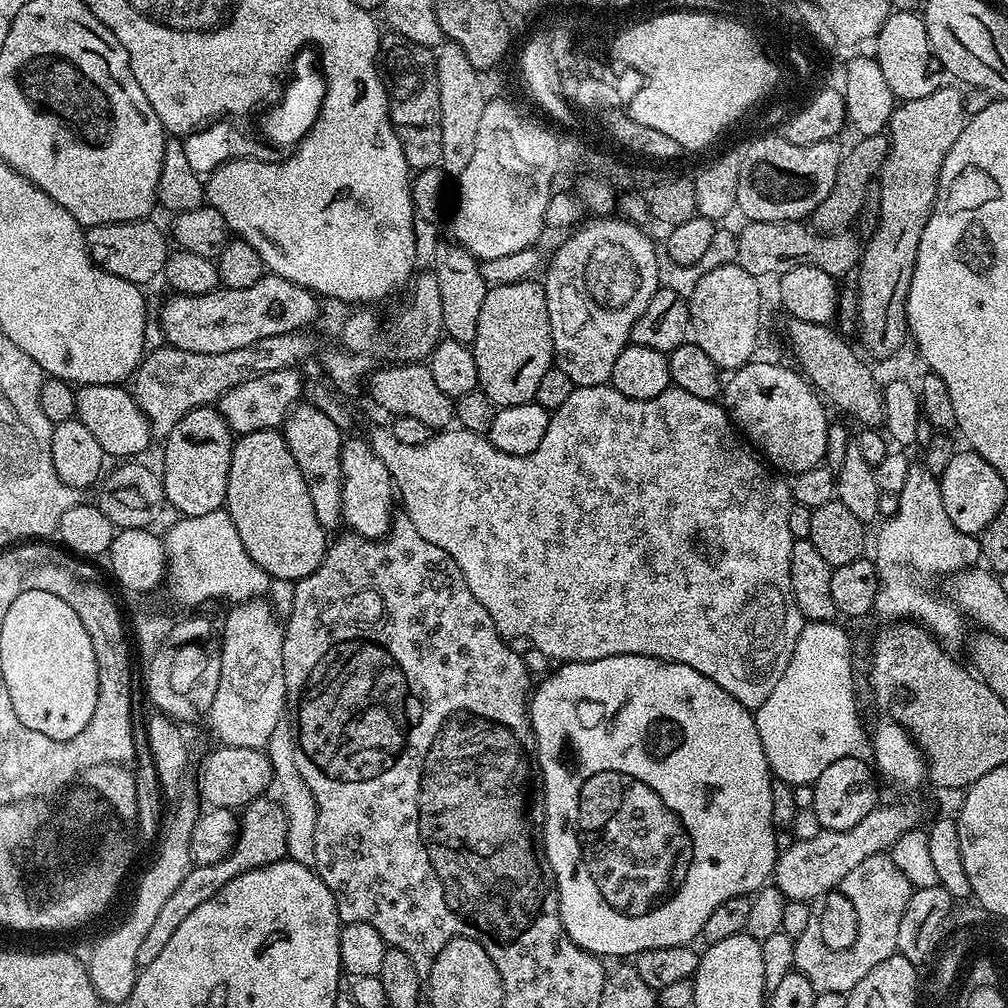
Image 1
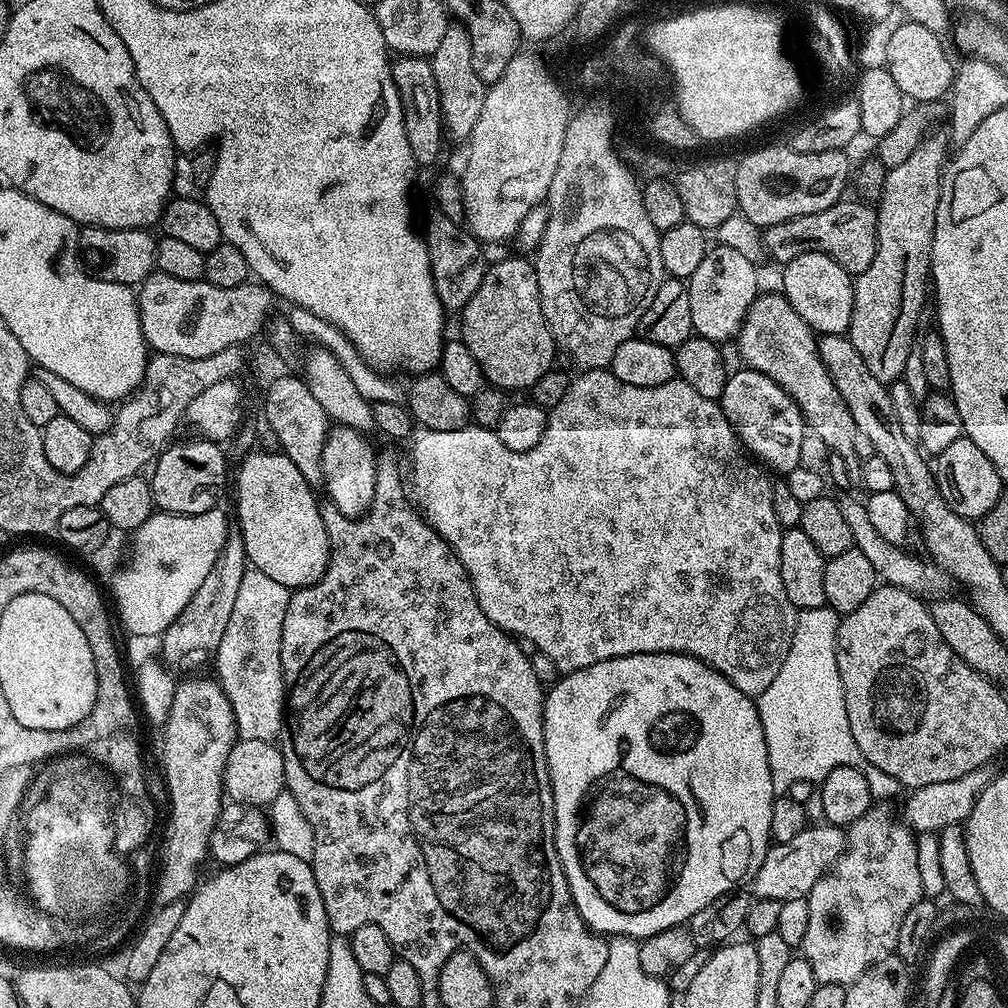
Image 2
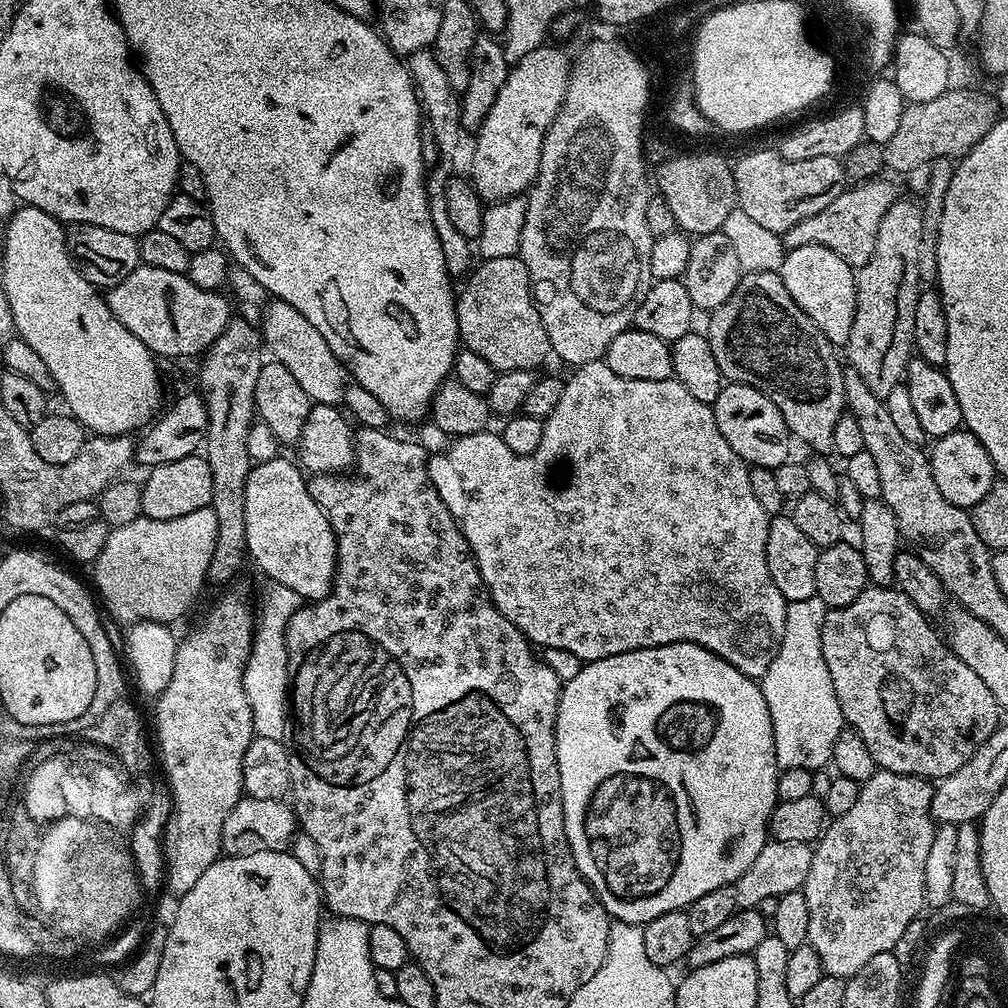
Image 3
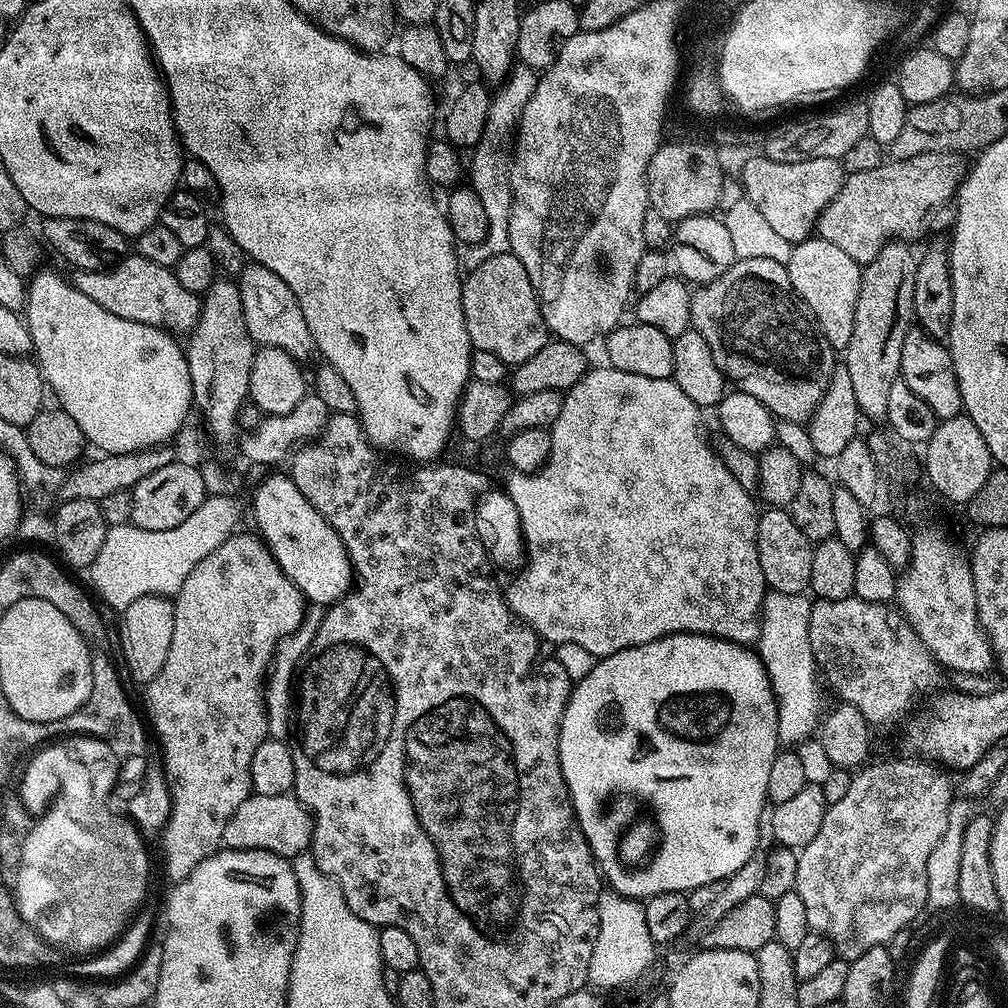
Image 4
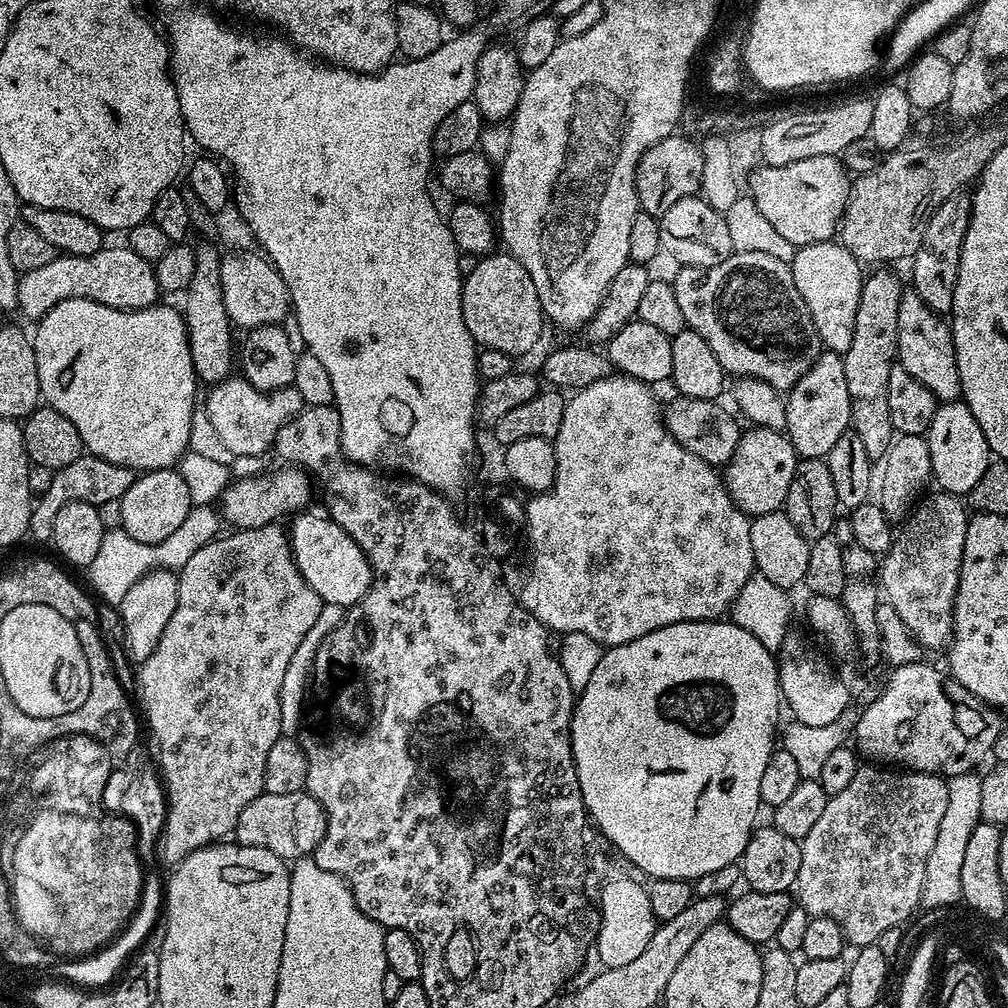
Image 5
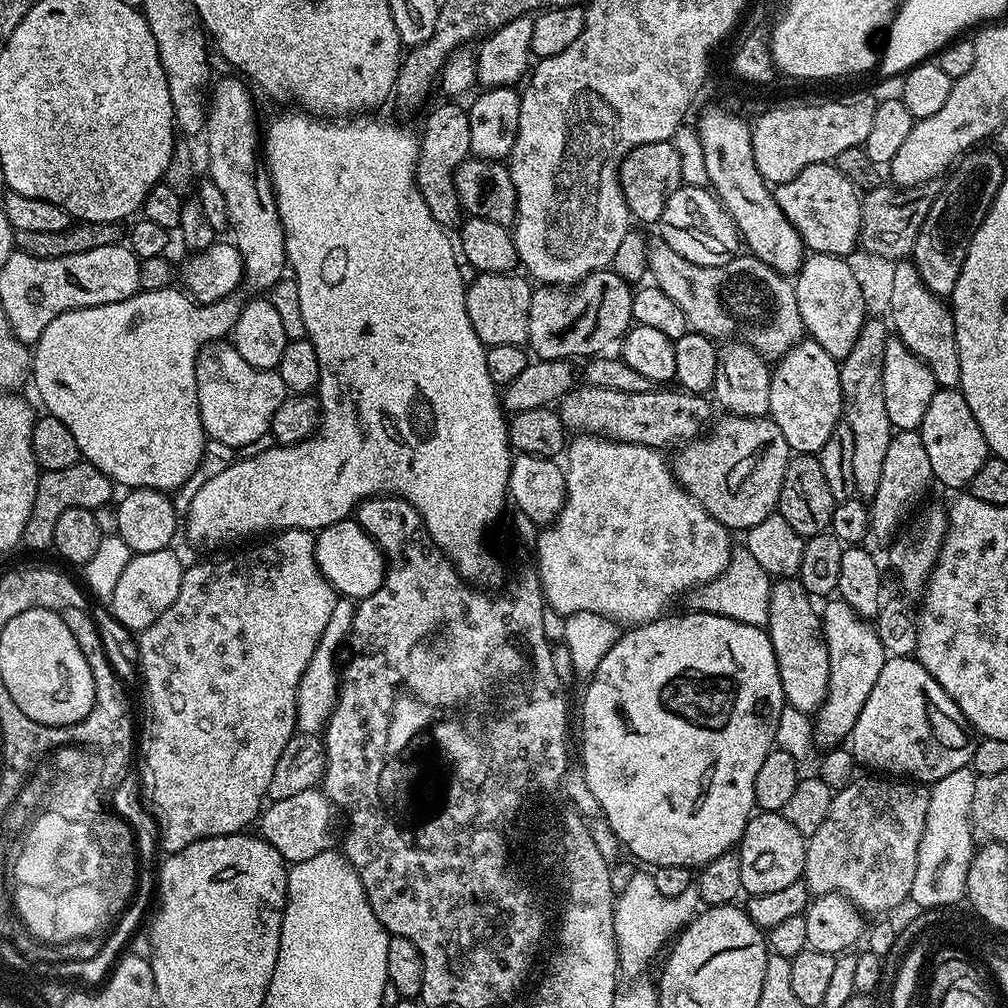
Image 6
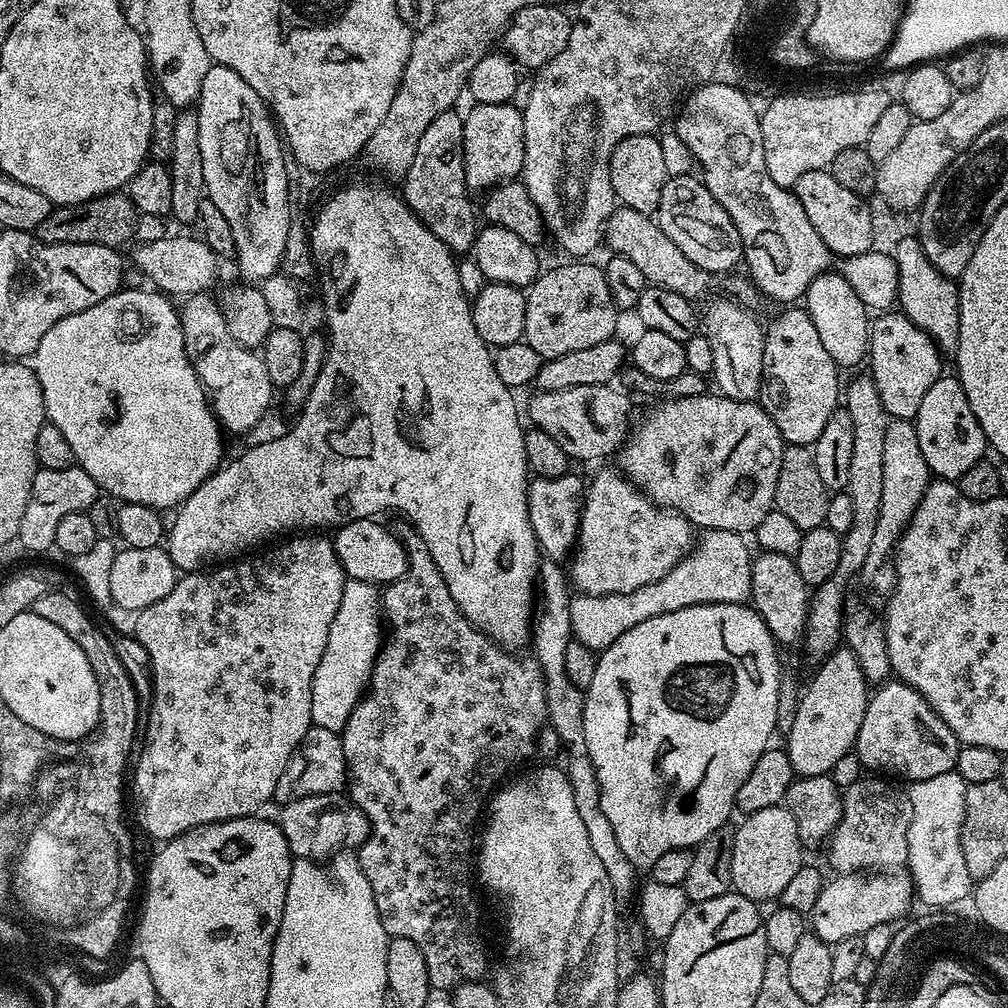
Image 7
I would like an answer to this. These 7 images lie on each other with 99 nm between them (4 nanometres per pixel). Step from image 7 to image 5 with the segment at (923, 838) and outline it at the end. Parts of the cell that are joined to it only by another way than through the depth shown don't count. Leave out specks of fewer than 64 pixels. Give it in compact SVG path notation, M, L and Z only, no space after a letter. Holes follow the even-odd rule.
M970 771L947 777L946 814L942 814L942 826L938 826L938 838L926 862L926 878L920 895L920 903L925 909L948 910L951 904L961 903L962 861L966 845L970 842L970 834L974 834L974 826L982 823L982 779L976 775L975 771Z

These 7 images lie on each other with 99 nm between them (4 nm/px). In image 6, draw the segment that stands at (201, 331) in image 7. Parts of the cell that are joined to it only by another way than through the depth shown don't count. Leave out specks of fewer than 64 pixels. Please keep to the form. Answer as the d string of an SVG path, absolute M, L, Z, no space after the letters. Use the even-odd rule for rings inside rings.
M212 342L197 355L196 385L198 410L205 437L217 440L228 448L244 448L256 444L269 435L274 410L282 406L289 390L282 382L279 371L258 370L238 354L228 342Z

